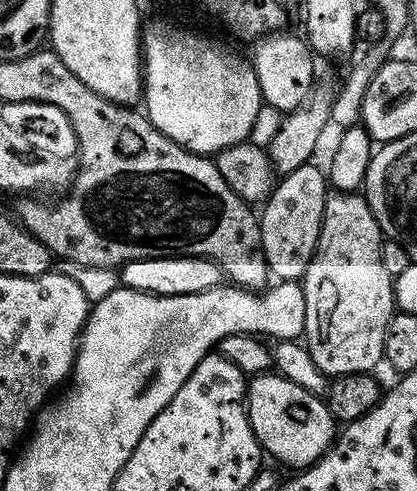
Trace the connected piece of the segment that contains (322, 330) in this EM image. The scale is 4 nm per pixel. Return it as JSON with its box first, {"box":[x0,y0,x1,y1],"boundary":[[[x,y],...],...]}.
{"box":[300,191,396,377],"boundary":[[[334,191],[327,196],[317,249],[300,281],[306,301],[304,346],[316,369],[327,377],[365,375],[373,372],[378,362],[383,362],[388,325],[396,313],[394,277],[385,269],[380,256],[383,238],[363,194]]]}

